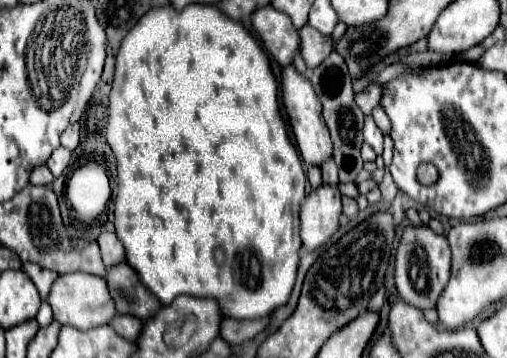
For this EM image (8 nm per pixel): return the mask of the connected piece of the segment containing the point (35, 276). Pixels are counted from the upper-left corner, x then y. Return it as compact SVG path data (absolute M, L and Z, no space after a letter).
M23 263L23 265L21 265L21 271L29 275L29 279L31 279L31 281L35 283L35 287L37 287L41 299L45 301L51 283L57 279L57 273L53 273L53 271L49 271L49 269L41 269L39 265L33 265L33 263Z

